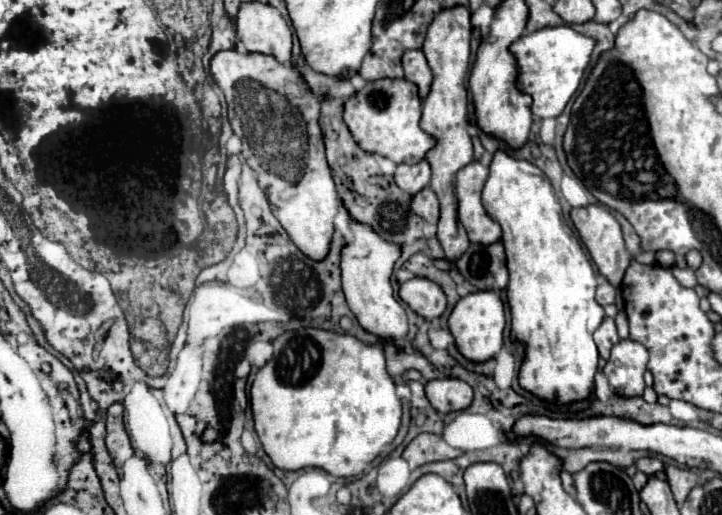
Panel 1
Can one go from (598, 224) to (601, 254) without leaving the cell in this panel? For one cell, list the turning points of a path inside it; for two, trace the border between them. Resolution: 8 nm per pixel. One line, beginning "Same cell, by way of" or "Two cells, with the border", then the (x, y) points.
Same cell, by way of (597, 247)

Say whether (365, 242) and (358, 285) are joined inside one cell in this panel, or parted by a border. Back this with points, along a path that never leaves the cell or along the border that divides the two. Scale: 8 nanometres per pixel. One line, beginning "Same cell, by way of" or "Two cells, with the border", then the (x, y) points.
Same cell, by way of (377, 253)

